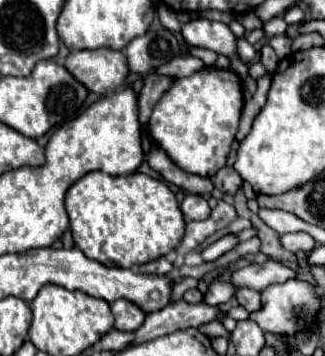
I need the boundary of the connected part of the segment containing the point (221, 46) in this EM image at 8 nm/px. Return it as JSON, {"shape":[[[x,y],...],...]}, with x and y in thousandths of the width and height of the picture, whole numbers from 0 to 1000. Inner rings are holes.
{"shape":[[[634,51],[585,56],[560,73],[560,101],[585,129],[658,140],[708,163],[708,197],[726,202],[745,225],[763,213],[763,185],[738,169],[732,140],[726,140],[726,101],[714,101],[695,67],[652,62]]]}

